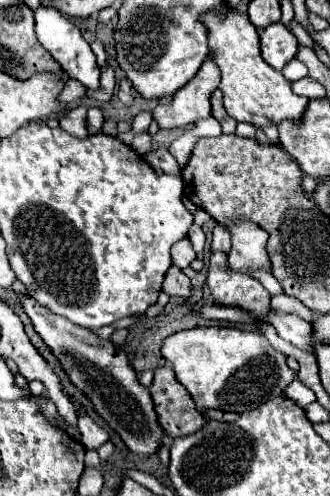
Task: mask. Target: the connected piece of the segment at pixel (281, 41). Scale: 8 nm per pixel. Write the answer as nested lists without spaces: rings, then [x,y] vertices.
[[[272,23],[264,31],[260,31],[260,47],[262,59],[270,67],[282,71],[282,67],[294,59],[298,51],[298,41],[286,25]]]

